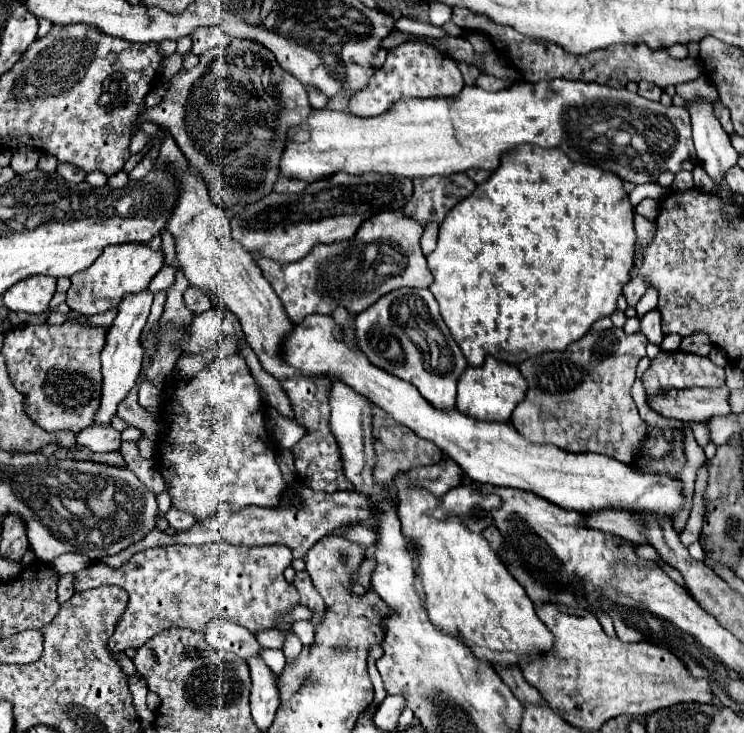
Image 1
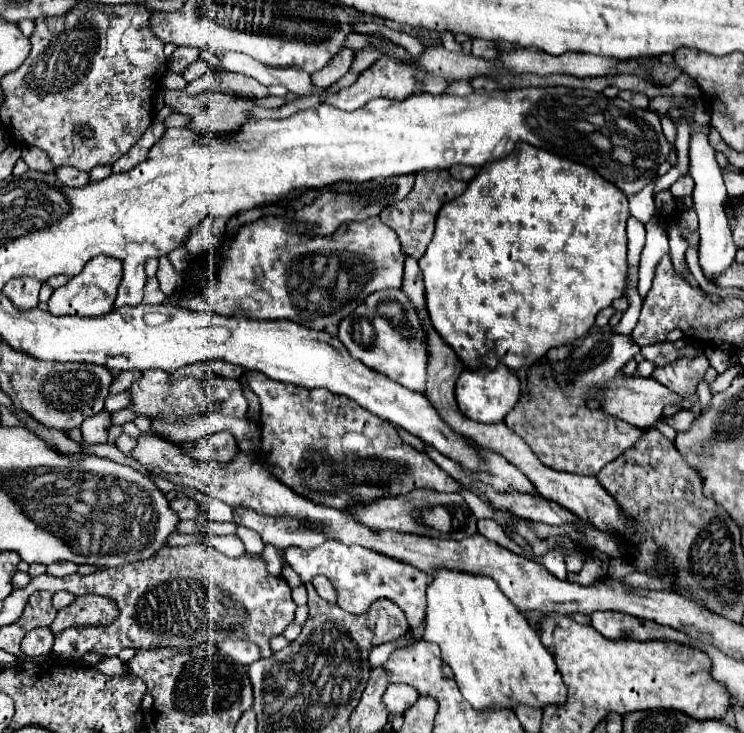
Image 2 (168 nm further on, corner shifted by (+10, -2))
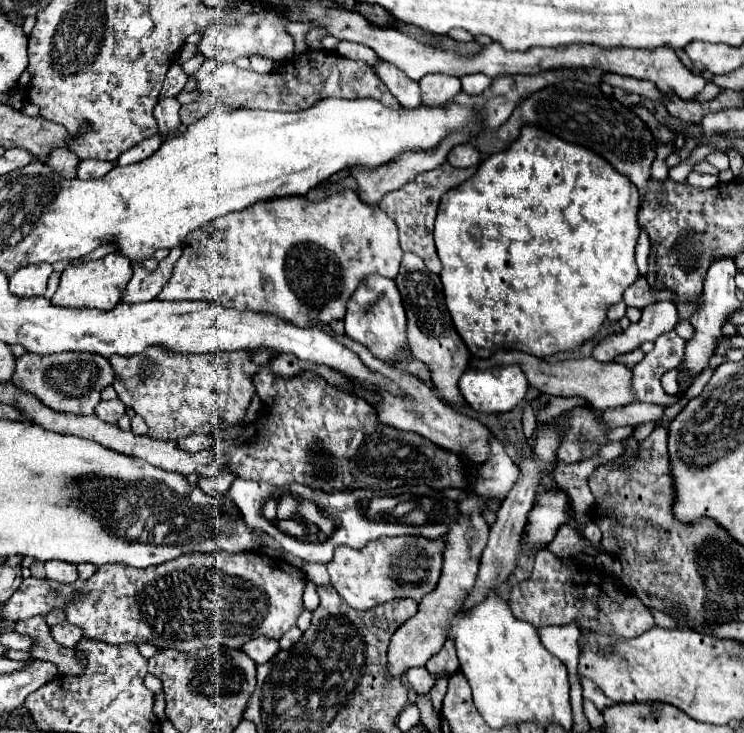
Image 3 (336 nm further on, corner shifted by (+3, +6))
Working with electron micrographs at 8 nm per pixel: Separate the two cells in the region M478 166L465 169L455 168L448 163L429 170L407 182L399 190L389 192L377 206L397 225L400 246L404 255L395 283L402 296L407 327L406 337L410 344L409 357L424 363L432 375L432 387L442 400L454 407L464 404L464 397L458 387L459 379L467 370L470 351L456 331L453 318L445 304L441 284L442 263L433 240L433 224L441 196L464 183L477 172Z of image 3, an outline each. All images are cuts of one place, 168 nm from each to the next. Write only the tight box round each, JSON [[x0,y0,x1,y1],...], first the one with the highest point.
[[378,163,478,276],[395,252,470,407]]

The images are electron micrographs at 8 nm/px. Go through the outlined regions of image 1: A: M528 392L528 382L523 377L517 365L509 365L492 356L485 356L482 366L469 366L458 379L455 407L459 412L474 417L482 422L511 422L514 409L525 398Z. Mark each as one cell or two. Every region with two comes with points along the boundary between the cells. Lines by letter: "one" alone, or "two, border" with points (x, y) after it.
A: one

